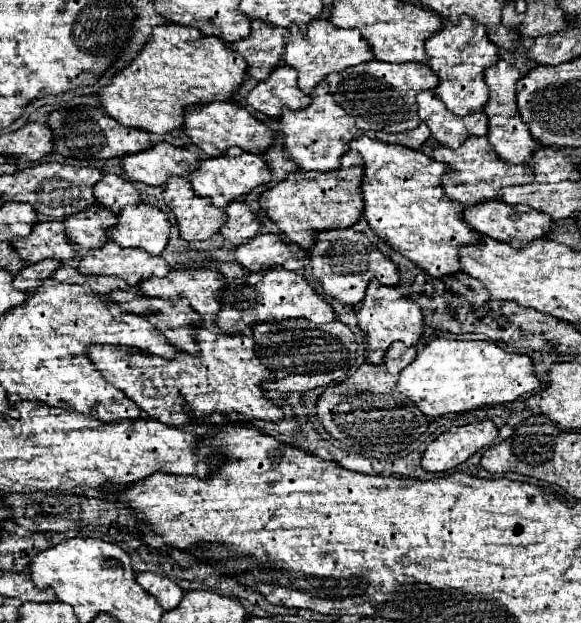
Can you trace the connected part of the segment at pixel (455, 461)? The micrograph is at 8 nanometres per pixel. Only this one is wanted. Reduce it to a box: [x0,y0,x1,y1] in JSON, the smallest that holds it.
[422,421,498,473]

